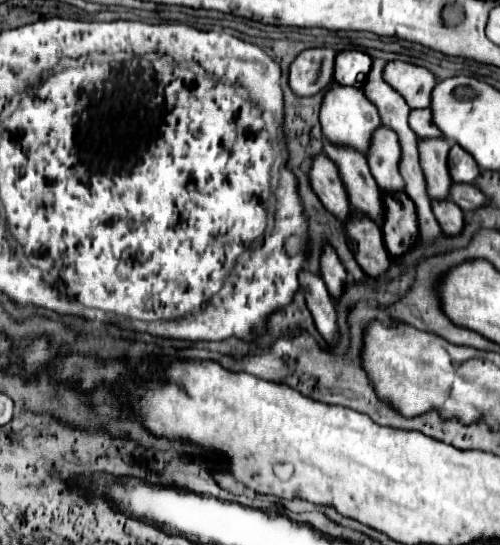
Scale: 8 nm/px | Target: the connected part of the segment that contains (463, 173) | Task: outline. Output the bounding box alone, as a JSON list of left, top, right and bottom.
[449,146,481,184]

